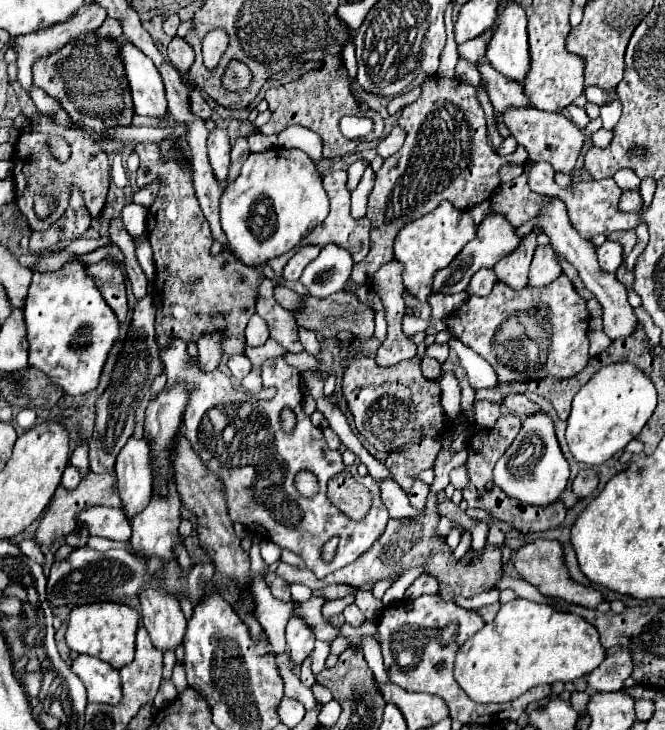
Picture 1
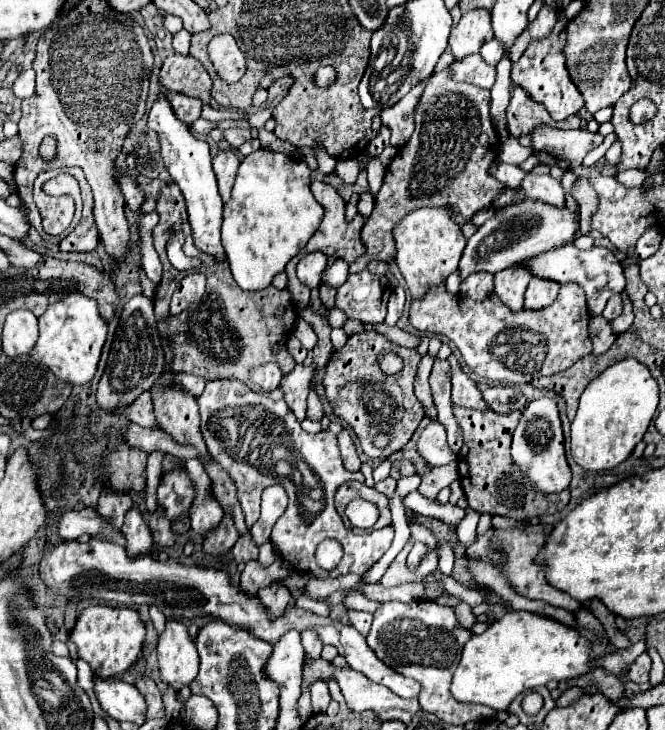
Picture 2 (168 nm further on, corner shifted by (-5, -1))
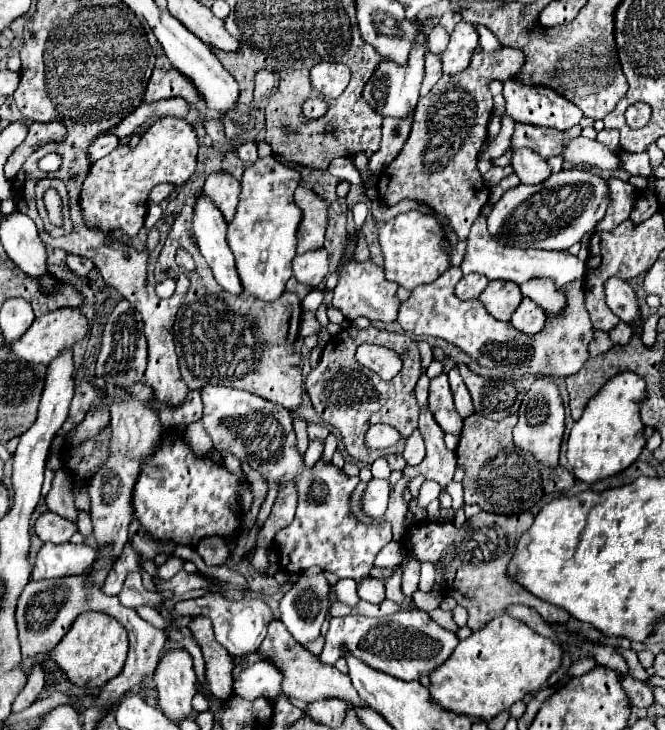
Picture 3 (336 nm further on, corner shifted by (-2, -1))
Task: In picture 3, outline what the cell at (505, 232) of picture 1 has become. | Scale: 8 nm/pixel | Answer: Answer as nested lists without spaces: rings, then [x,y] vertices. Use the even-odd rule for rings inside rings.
[[[584,169],[552,173],[546,183],[518,185],[506,191],[488,217],[488,231],[512,247],[564,251],[594,231],[610,205],[606,179]]]

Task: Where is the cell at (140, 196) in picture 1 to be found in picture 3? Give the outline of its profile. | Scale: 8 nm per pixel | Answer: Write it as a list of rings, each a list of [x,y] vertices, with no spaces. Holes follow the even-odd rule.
[[[161,183],[152,189],[148,197],[149,204],[160,204],[176,187],[170,183]]]

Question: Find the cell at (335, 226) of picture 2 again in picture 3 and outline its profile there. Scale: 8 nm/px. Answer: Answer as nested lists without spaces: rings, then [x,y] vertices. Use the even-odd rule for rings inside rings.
[[[298,187],[294,193],[294,203],[302,209],[302,221],[298,225],[298,253],[320,249],[326,239],[328,207],[310,189]]]

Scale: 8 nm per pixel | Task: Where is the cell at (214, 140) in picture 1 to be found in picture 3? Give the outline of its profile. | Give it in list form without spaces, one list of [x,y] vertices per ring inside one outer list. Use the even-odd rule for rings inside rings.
[[[220,171],[220,173],[212,173],[206,179],[204,191],[206,191],[206,197],[220,209],[226,223],[230,223],[230,219],[234,219],[234,211],[238,207],[240,183],[232,175]]]

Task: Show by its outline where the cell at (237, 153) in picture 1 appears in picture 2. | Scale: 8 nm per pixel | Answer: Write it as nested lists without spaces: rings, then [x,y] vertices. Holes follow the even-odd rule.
[[[235,127],[235,129],[225,129],[225,139],[229,141],[229,145],[239,147],[239,145],[243,145],[247,139],[251,139],[251,133],[249,133],[249,129],[239,129],[239,127]]]

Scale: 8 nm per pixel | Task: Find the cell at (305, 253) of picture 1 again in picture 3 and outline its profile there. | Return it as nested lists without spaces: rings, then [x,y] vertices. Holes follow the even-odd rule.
[[[320,247],[318,251],[310,251],[294,257],[294,277],[300,283],[318,287],[326,277],[326,273],[328,273],[328,261],[326,261],[324,247]]]

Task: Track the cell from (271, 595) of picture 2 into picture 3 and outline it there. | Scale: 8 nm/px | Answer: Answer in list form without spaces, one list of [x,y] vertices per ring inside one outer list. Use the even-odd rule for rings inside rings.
[[[272,621],[268,627],[268,635],[262,643],[262,647],[258,649],[260,657],[266,657],[270,663],[274,661],[274,667],[278,667],[278,671],[282,671],[282,693],[284,695],[292,695],[296,699],[302,699],[306,703],[310,701],[318,701],[318,699],[328,699],[328,697],[338,697],[344,699],[348,703],[352,703],[354,707],[362,707],[364,701],[360,699],[360,695],[354,691],[354,685],[350,683],[350,677],[340,673],[336,667],[324,665],[316,659],[316,655],[308,653],[300,643],[296,643],[292,639],[292,635],[286,631],[286,627],[280,621]]]

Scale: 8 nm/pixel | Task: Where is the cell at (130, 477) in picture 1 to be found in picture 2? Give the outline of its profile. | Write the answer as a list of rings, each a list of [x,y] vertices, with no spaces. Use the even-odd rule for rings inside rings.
[[[137,503],[129,509],[129,515],[125,515],[125,523],[123,523],[121,531],[127,539],[129,555],[139,555],[139,553],[151,551],[151,533],[147,529],[145,515]]]

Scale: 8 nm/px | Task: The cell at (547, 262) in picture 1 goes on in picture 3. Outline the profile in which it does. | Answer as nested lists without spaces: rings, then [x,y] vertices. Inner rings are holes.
[[[522,299],[520,307],[510,319],[510,325],[524,335],[536,335],[536,331],[542,331],[544,321],[546,321],[544,311],[530,299]]]

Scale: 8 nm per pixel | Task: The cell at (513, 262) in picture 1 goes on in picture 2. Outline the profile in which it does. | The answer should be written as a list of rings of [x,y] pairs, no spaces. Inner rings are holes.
[[[521,265],[507,271],[499,271],[495,275],[495,295],[499,295],[499,299],[507,307],[517,311],[523,307],[523,293],[527,289],[529,279],[531,279],[529,271],[525,271],[525,267]]]

